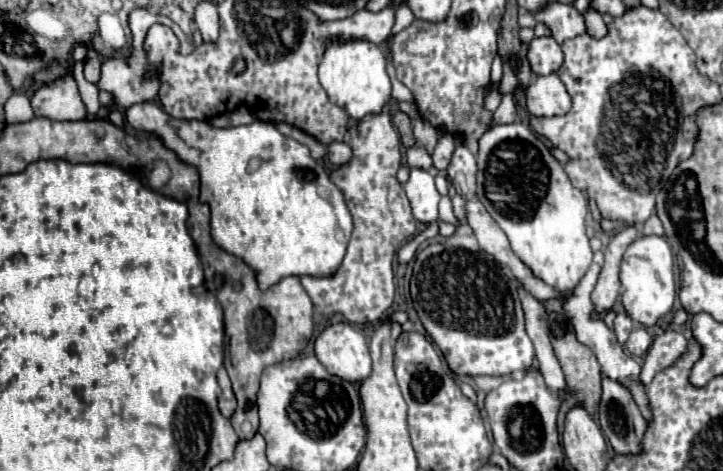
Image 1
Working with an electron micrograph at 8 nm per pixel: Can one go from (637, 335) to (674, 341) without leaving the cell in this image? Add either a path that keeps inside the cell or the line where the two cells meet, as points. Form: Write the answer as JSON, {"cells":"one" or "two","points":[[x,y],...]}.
{"cells":"two","points":[[641,359],[645,357],[645,355],[648,353],[649,347],[652,345],[654,336]]}

